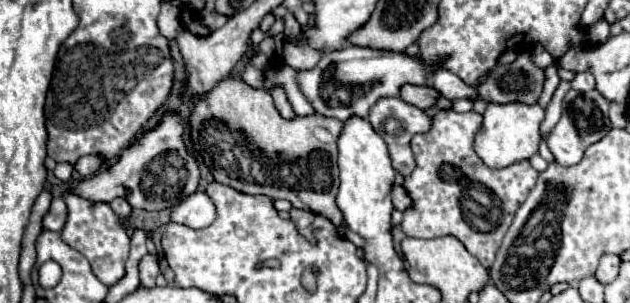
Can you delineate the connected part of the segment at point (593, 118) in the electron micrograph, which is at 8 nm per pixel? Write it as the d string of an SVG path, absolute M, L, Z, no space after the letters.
M570 90L564 98L562 118L552 128L552 132L548 132L546 142L548 142L548 148L554 154L554 160L570 166L570 164L576 164L578 160L582 160L584 150L590 144L604 138L610 128L612 128L612 124L610 124L610 118L608 118L608 100L598 90L590 90L590 92Z

